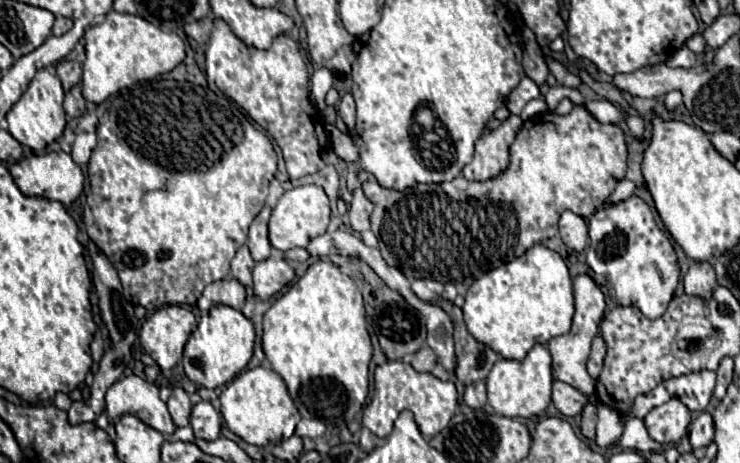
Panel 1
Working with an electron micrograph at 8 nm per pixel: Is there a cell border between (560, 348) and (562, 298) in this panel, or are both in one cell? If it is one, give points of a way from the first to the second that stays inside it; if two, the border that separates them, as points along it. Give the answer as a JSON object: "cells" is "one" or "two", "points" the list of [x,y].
{"cells":"two","points":[[546,345],[551,338],[562,336],[571,329],[573,314],[575,313],[572,277]]}

